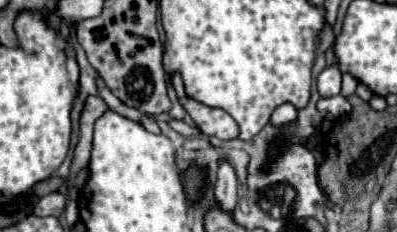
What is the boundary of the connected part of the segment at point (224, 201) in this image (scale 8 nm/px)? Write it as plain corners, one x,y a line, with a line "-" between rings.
223,162
219,166
219,178
217,178
217,188
215,188
215,204
219,210
231,214
235,204
237,204
237,178
233,168

